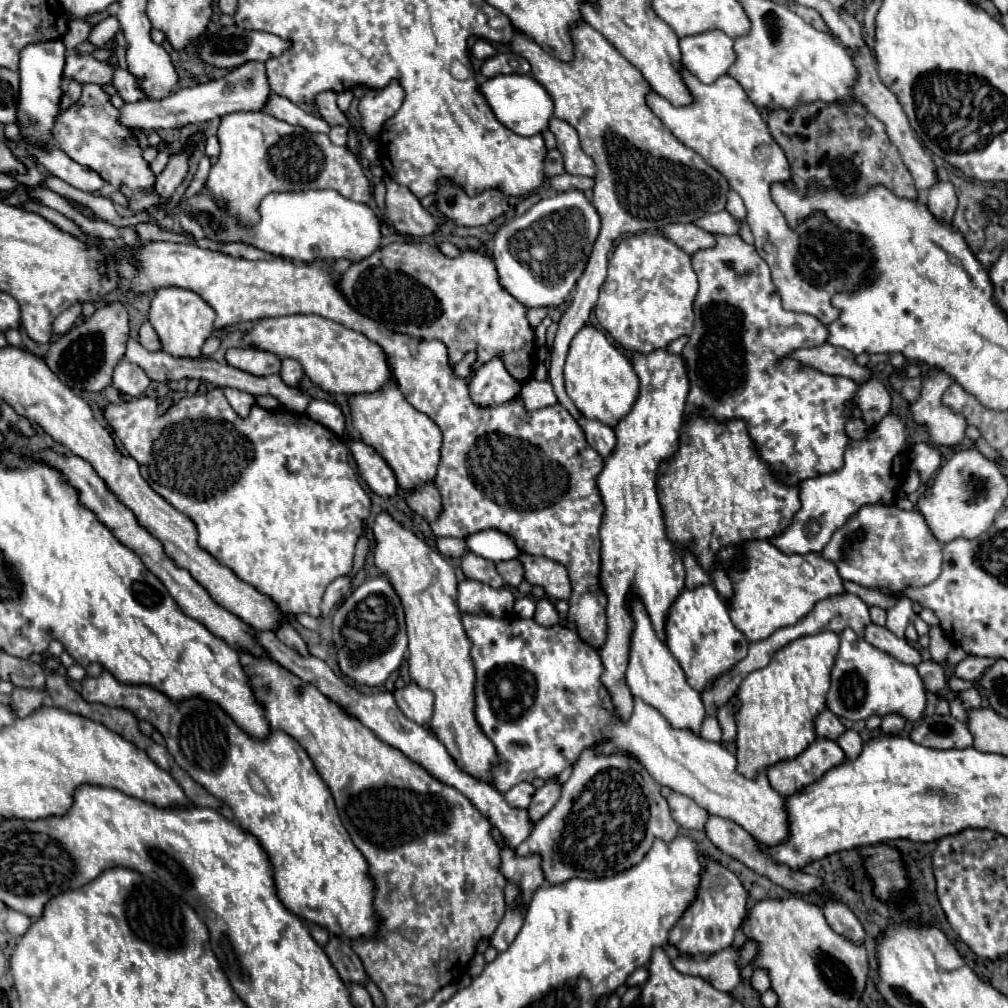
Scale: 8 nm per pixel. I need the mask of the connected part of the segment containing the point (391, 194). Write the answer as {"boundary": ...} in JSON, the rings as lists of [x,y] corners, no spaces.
{"boundary":[[[384,176],[384,184],[388,188],[384,214],[386,224],[408,236],[428,236],[430,232],[440,230],[438,216],[430,214],[408,188],[402,188],[388,176]]]}

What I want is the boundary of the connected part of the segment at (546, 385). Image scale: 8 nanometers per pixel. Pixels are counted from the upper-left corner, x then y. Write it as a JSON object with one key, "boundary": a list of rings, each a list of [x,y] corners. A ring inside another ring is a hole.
{"boundary":[[[532,378],[532,380],[524,382],[518,392],[518,398],[520,398],[524,410],[528,410],[528,412],[556,404],[556,396],[554,396],[552,384],[548,380],[538,382]]]}

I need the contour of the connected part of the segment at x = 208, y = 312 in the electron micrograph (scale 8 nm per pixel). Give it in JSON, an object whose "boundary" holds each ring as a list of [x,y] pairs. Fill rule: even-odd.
{"boundary":[[[162,288],[152,298],[148,320],[150,320],[152,328],[156,330],[164,352],[168,352],[174,358],[200,358],[202,346],[212,334],[214,310],[198,294],[194,294],[190,290]]]}

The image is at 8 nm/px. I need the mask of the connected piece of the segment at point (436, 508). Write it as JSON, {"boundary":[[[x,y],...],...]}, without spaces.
{"boundary":[[[432,482],[416,488],[414,492],[404,494],[404,492],[400,490],[398,494],[404,496],[406,504],[408,504],[416,514],[420,514],[422,518],[426,518],[428,522],[438,520],[438,514],[440,514],[440,510],[442,510],[442,498],[440,498],[438,488],[436,488]]]}

